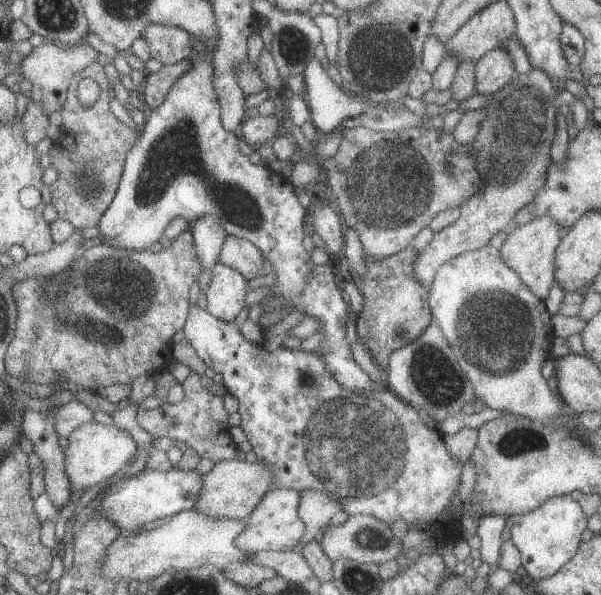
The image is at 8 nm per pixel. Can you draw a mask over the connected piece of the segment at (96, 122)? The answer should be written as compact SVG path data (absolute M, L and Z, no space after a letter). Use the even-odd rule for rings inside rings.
M99 60L73 78L69 99L62 110L61 137L54 141L53 148L48 152L52 165L59 173L57 181L51 186L53 204L59 216L69 220L78 230L98 227L105 218L121 187L130 151L141 139L140 128L130 126L130 122L122 120L112 111L110 84L112 86L106 65ZM89 78L100 83L102 94L94 106L85 107L77 94L82 81Z

